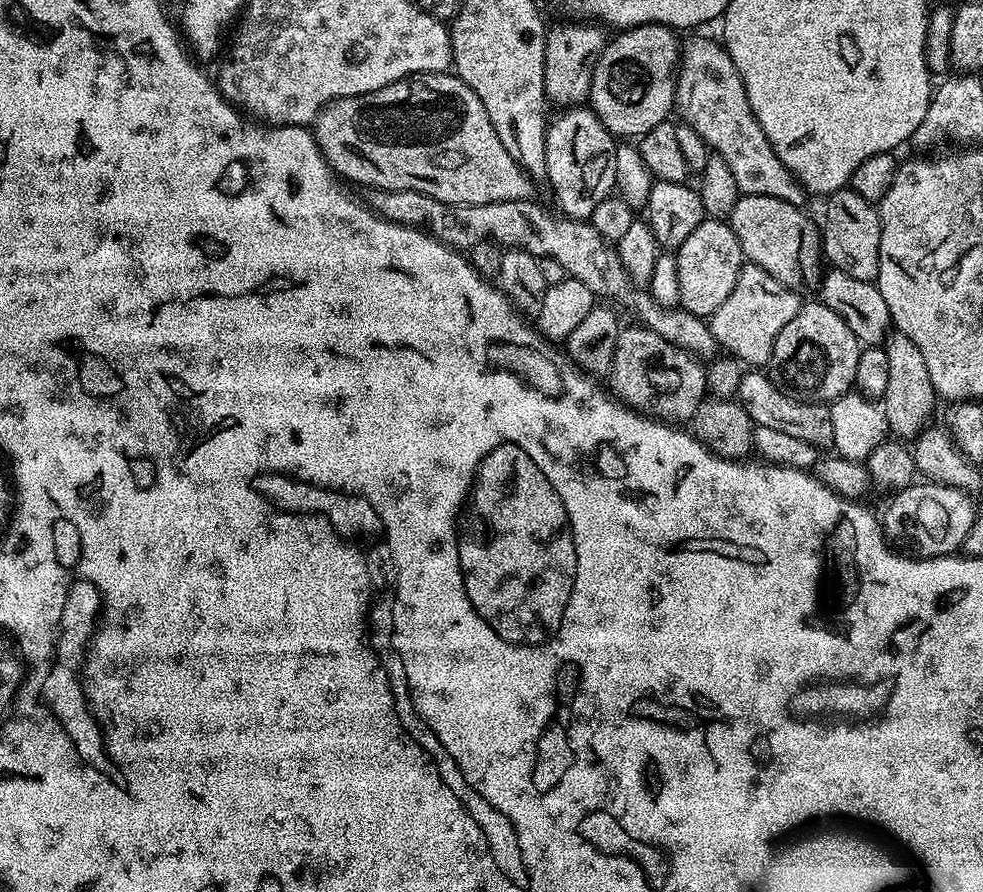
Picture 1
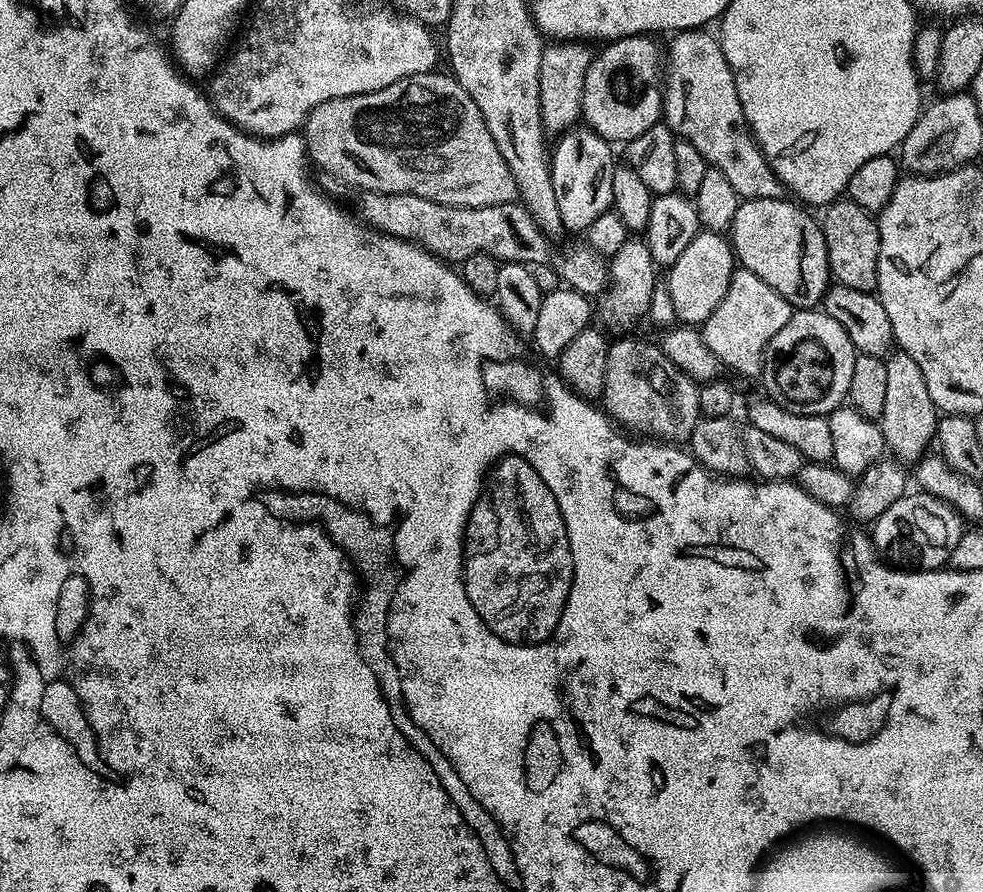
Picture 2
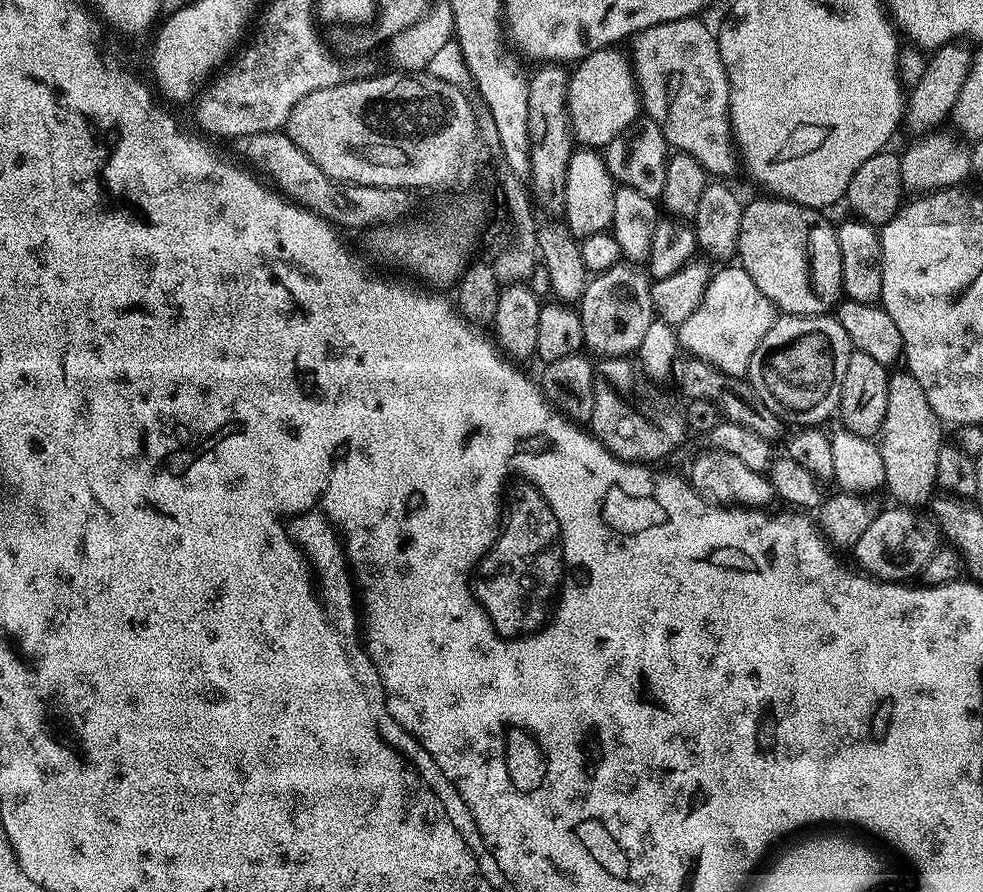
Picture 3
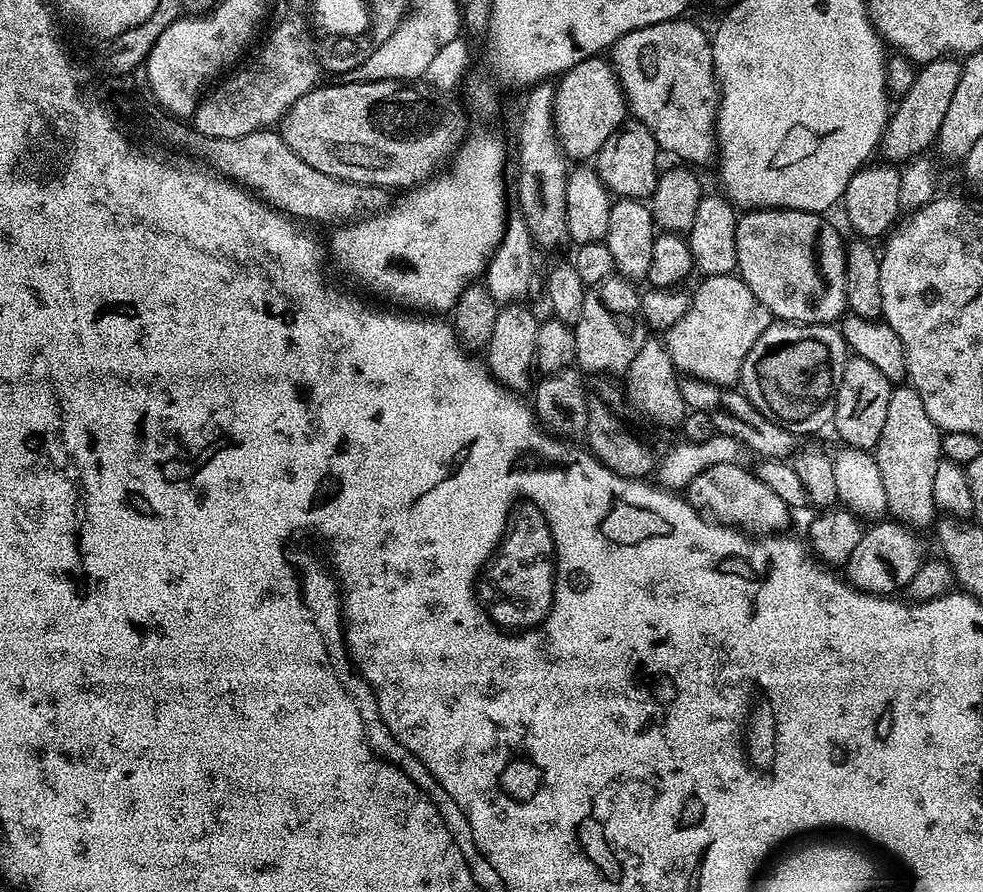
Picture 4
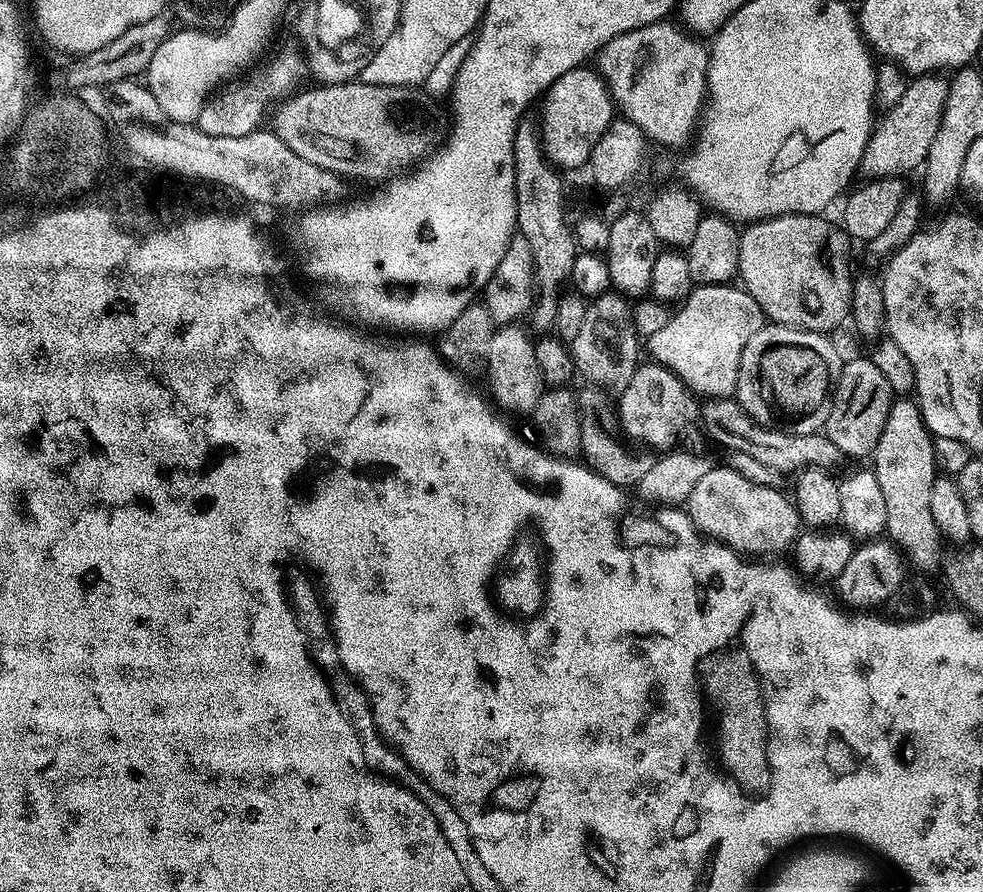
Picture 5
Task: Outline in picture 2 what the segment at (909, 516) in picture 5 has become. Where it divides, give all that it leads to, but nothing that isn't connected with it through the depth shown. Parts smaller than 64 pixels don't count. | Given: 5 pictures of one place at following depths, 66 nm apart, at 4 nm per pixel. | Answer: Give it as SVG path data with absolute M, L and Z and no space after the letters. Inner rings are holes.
M893 351L884 364L886 396L878 417L884 447L901 462L919 461L929 451L928 443L931 445L936 439L938 410L930 398L930 390L926 390L926 378L922 378L922 370L918 370L918 362L910 354Z

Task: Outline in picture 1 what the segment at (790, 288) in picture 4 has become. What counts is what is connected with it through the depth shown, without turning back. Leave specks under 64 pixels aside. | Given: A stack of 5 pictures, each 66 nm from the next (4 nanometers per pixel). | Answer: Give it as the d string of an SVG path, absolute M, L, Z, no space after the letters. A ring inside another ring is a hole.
M741 195L740 201L733 206L726 217L726 223L732 227L742 246L745 261L762 266L766 274L774 274L778 282L793 290L800 290L800 287L815 274L816 267L822 264L822 241L817 225L812 225L811 218L802 211L804 210L797 205L782 202L782 198Z

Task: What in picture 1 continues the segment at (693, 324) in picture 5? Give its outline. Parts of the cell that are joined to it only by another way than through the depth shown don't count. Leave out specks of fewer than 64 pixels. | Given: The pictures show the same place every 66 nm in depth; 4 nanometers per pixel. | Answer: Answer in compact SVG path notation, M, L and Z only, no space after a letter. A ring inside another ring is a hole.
M745 263L744 269L738 274L738 282L734 282L734 290L730 290L730 298L726 298L726 302L722 302L722 306L718 306L718 310L710 317L710 327L717 345L744 366L767 365L772 359L774 342L778 334L782 334L782 326L786 326L786 322L790 322L790 318L794 318L800 312L802 300L796 296L799 295L782 282L778 282L774 274L766 274L762 266Z

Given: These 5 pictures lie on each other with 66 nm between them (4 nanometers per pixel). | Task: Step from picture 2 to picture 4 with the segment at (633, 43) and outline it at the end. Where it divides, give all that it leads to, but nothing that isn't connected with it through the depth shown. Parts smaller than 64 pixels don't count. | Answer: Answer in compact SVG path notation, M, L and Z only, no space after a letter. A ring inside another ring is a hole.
M598 55L578 62L569 72L563 73L555 89L556 134L560 138L560 146L569 161L591 161L602 142L614 135L629 115L630 109L620 88L620 80L611 63L603 55Z

